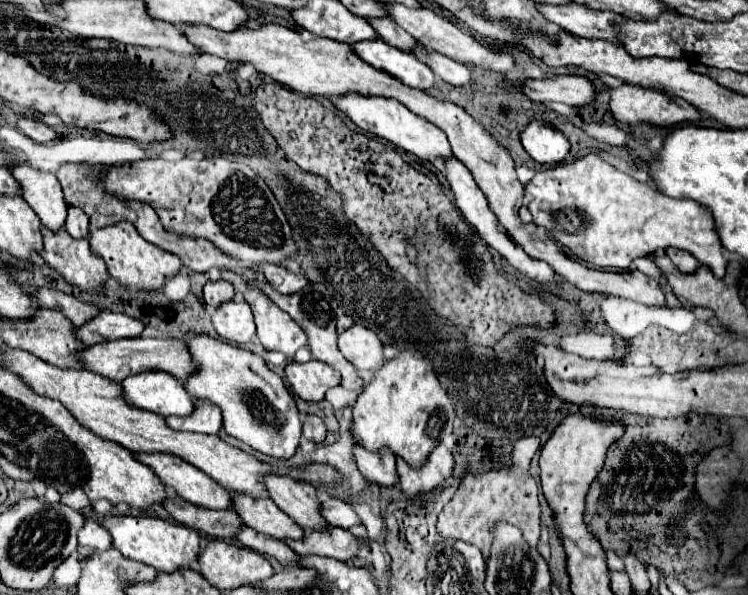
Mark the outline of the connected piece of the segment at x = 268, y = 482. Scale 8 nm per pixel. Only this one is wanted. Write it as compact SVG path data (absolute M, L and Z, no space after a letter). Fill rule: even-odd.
M260 475L260 483L264 483L270 499L304 531L326 527L316 489L310 483L296 481L286 475Z

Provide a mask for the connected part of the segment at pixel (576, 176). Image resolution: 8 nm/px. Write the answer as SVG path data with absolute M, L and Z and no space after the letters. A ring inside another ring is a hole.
M594 153L574 163L560 163L536 173L526 185L526 191L532 195L528 209L534 223L546 227L552 239L596 269L626 271L636 257L648 257L676 247L706 263L716 277L724 277L728 259L722 253L712 215L702 205L686 199L670 199L658 189L618 171Z

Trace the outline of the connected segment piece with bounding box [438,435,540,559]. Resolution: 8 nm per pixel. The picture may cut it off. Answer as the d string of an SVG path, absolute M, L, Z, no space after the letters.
M536 435L520 437L514 445L510 467L502 471L468 473L462 479L456 495L438 515L438 535L472 543L480 547L486 559L490 555L492 529L496 521L508 521L524 533L524 539L528 541L530 547L536 547L540 539L540 501L538 501L538 485L534 477L528 473L528 467L538 449L540 449L540 439Z

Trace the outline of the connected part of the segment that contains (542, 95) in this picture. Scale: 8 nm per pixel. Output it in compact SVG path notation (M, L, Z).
M552 75L544 79L524 79L522 93L532 101L558 101L574 107L592 103L594 87L586 77Z

